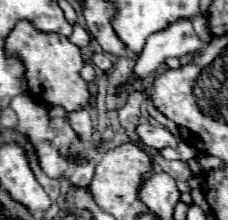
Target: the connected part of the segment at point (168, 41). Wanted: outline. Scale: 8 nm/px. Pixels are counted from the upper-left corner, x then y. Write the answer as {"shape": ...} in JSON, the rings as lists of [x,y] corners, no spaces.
{"shape":[[[182,18],[174,24],[170,24],[168,28],[152,34],[146,40],[146,46],[140,54],[140,58],[136,60],[134,66],[134,76],[142,78],[148,76],[152,72],[158,70],[160,64],[164,64],[166,58],[170,56],[184,56],[190,52],[198,52],[202,50],[206,44],[198,38],[198,34],[192,30],[192,20]]]}

